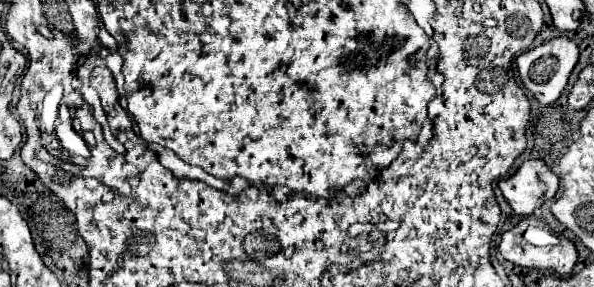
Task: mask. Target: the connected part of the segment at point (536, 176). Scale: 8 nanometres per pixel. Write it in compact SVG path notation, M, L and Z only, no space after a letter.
M526 160L514 176L500 180L498 188L510 208L520 216L530 216L558 190L558 176L542 160Z

